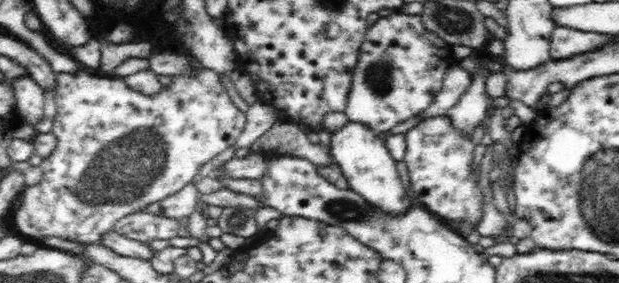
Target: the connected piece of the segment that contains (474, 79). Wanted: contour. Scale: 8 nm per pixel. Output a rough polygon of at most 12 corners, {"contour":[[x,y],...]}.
{"contour":[[478,67],[469,87],[446,116],[461,134],[472,136],[489,109],[486,80]]}

